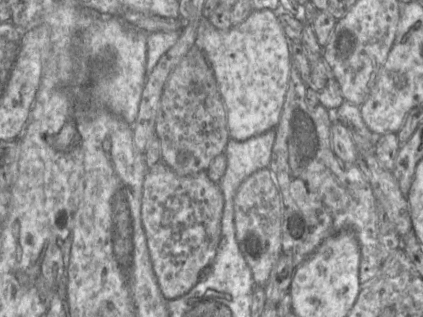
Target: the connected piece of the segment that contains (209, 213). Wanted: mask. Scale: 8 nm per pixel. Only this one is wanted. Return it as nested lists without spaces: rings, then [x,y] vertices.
[[[160,161],[147,170],[142,192],[142,225],[149,250],[152,270],[166,301],[188,293],[198,282],[199,274],[214,260],[221,235],[223,196],[218,185],[212,182],[207,172],[181,177]]]

